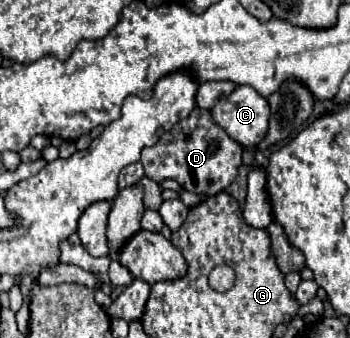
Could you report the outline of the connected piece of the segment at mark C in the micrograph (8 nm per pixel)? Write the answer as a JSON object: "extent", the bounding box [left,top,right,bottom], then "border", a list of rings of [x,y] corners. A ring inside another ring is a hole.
{"extent":[211,87,269,147],"border":[[[237,87],[211,109],[213,121],[243,147],[259,145],[269,127],[269,103],[253,87]]]}

